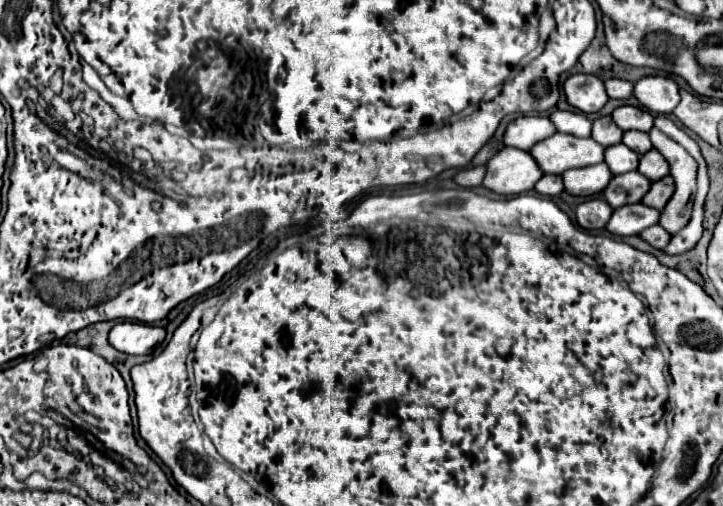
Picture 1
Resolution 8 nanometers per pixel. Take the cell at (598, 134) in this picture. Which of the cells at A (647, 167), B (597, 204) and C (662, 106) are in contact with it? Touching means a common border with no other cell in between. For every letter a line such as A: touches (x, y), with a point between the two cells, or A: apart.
A: apart
B: apart
C: apart

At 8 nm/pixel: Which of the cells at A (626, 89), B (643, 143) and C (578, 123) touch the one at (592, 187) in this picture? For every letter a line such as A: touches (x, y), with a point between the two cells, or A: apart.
A: apart
B: apart
C: apart

